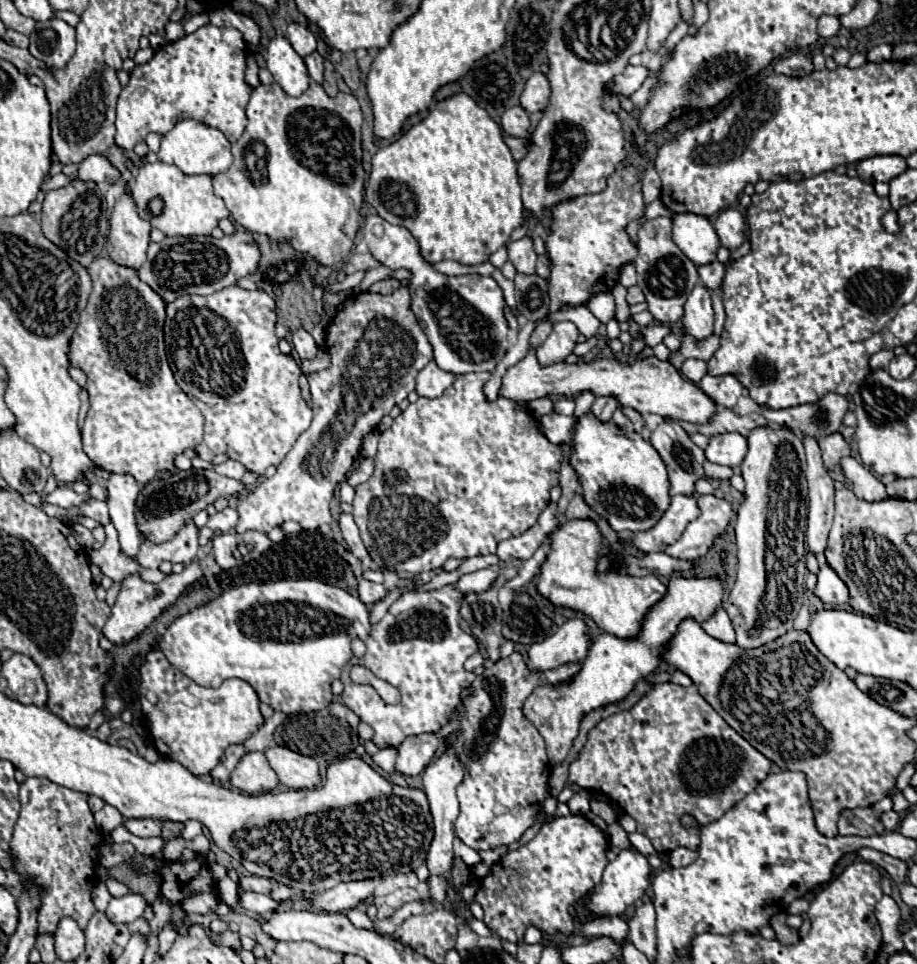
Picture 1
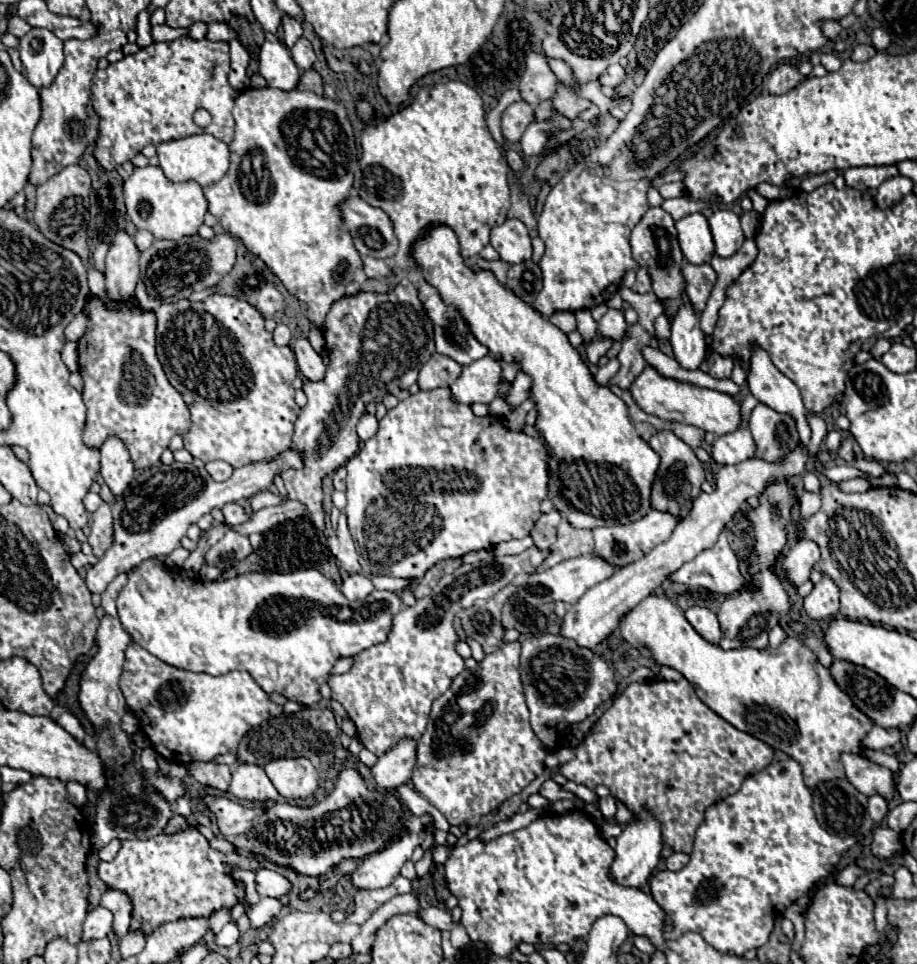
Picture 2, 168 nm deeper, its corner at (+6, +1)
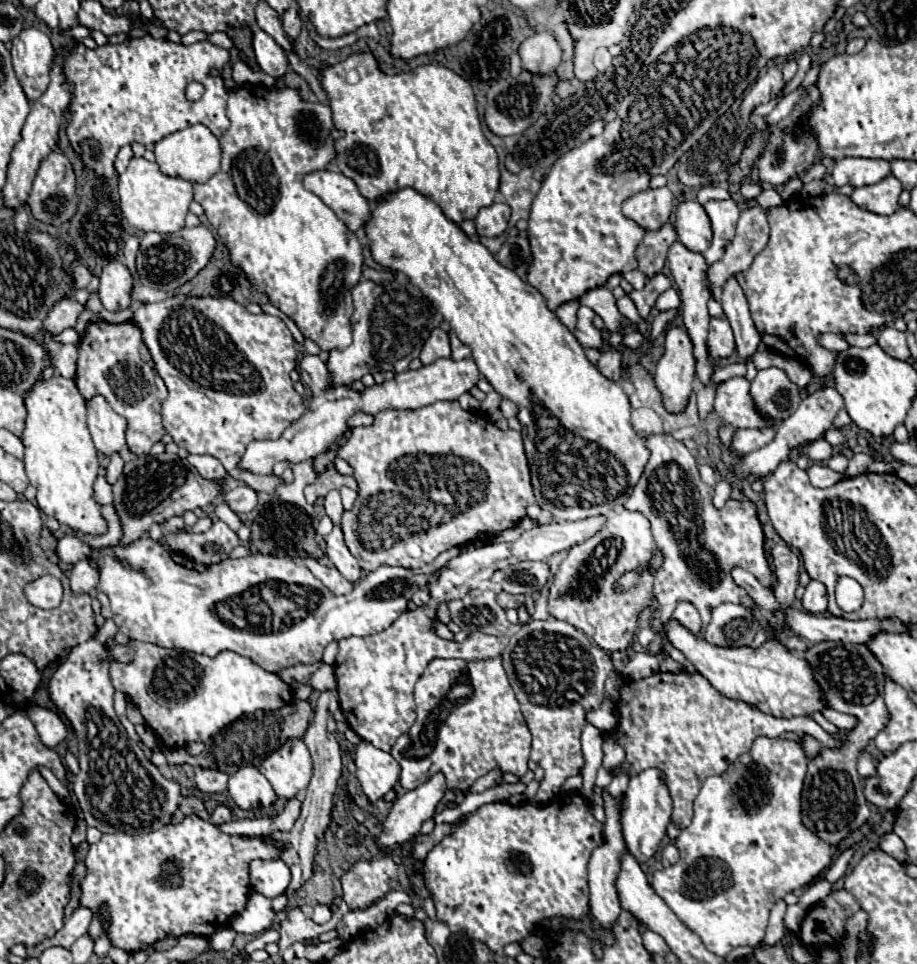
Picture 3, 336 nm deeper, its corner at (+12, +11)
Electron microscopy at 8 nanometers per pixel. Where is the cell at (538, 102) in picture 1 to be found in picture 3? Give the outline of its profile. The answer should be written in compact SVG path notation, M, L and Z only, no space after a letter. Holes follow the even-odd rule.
M538 32L526 38L520 44L518 54L522 60L522 70L530 70L530 74L542 76L550 74L562 58L562 50L550 32Z

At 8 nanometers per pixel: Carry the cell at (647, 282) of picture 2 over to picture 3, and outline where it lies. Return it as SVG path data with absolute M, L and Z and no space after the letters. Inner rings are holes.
M666 224L658 232L648 232L642 244L636 250L636 260L638 260L638 270L646 276L652 278L654 274L660 274L664 264L666 264L666 254L668 248L676 242L676 232L672 224Z

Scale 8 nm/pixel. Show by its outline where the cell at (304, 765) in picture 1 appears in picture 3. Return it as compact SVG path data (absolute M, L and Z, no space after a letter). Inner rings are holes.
M288 740L274 750L274 754L260 764L260 772L268 778L280 798L290 800L306 790L312 778L312 758L304 740Z

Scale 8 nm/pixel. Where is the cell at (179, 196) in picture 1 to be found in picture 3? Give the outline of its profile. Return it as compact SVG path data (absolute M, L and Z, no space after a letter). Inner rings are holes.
M132 158L126 172L118 176L120 208L124 218L138 230L172 234L184 228L184 218L192 202L192 182L184 178L172 178L160 172L156 162L146 158Z

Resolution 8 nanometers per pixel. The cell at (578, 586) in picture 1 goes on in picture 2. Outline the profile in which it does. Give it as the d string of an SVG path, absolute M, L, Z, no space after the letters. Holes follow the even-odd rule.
M656 594L630 610L618 630L630 646L650 648L656 664L678 670L718 716L794 758L804 770L808 788L824 780L844 778L840 754L860 752L860 736L874 726L848 700L848 694L836 688L828 668L816 660L814 652L794 636L788 636L778 648L722 650L708 644L690 626L672 600Z

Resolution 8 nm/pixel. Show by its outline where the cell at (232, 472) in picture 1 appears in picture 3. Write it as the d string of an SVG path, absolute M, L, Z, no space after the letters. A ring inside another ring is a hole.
M202 454L202 456L188 456L188 462L208 480L216 480L216 478L224 478L226 470L224 466L218 462L218 458L210 456L210 454Z

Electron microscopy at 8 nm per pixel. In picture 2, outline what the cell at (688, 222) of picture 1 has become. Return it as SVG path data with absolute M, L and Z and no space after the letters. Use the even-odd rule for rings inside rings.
M688 214L676 222L680 248L690 264L706 264L714 256L714 240L704 214Z

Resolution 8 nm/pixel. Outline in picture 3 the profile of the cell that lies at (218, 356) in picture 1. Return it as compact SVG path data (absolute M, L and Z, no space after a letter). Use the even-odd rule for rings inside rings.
M184 294L156 304L144 304L134 312L132 320L140 324L144 344L148 346L156 370L170 392L168 400L162 404L162 418L164 428L174 442L190 454L216 456L232 478L246 482L254 490L274 494L276 484L282 482L278 476L256 476L238 470L236 464L248 442L278 438L282 430L286 430L306 410L288 376L296 368L296 350L294 338L286 324L276 316L250 314L246 306L234 302L232 298L192 298Z

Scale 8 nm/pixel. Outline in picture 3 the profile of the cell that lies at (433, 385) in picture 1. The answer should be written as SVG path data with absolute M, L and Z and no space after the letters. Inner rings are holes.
M436 328L430 338L426 340L422 352L420 352L420 362L424 366L436 362L438 358L450 358L450 342L448 342L448 334L444 328Z

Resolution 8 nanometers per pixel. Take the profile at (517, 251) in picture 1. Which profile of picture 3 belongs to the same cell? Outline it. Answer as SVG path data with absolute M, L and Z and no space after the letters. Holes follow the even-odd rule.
M492 204L478 212L478 216L474 218L474 224L476 224L478 236L496 238L508 230L508 220L510 220L510 206Z

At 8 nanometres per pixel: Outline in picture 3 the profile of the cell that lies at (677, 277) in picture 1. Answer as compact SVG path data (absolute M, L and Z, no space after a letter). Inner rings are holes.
M666 186L656 190L648 188L628 198L622 204L622 214L634 220L646 232L660 230L666 222L670 222L670 214L674 208L672 202L674 202L674 196Z

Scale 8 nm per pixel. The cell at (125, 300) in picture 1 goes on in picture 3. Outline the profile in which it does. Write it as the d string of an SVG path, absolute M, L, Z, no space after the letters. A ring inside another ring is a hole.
M90 322L86 332L80 336L78 342L78 368L76 368L76 386L84 400L94 396L106 398L106 402L126 418L128 430L126 440L128 448L134 454L148 454L150 448L162 440L164 426L162 426L162 402L166 400L166 384L162 382L160 374L154 370L154 362L146 344L142 342L142 330L134 326L134 322L110 324L110 322Z

